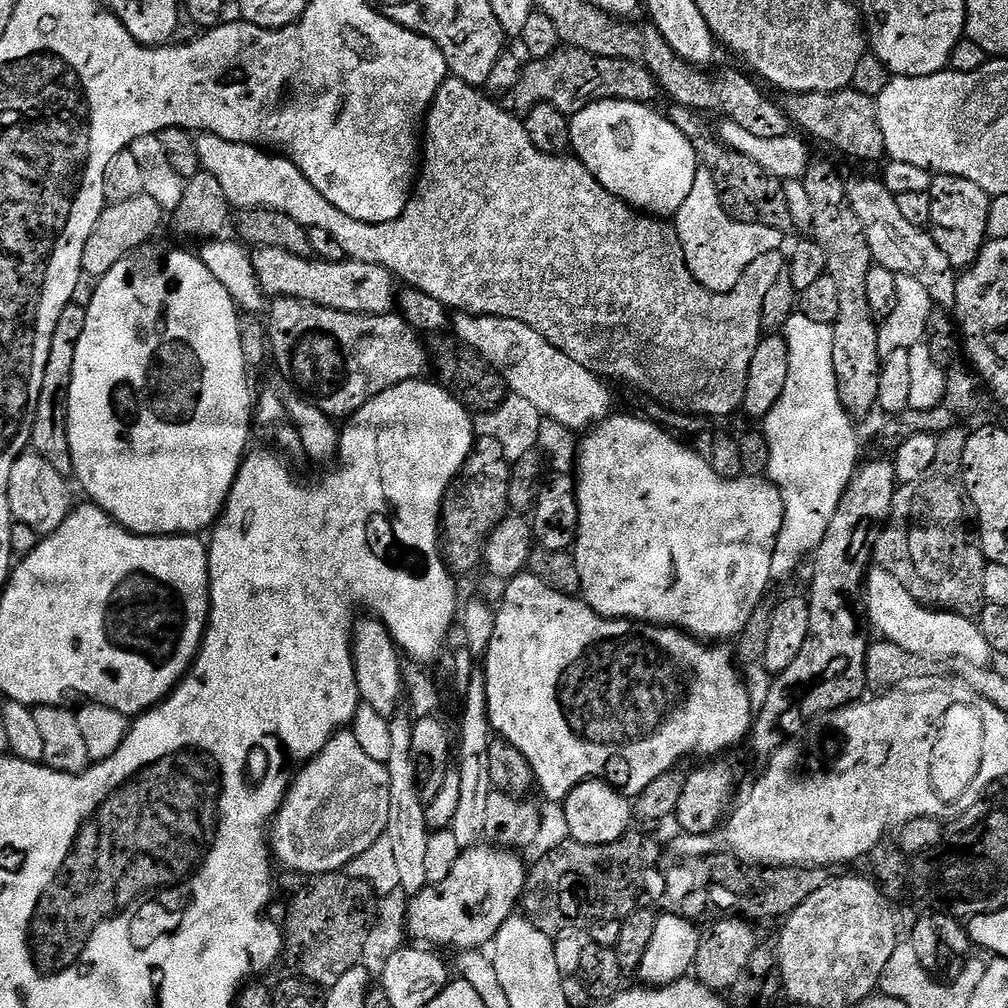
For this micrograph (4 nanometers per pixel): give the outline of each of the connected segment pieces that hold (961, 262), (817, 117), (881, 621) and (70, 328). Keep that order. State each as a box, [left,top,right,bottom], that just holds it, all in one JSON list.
[[932,175,992,270],[783,86,886,160],[862,566,994,666],[31,302,87,478]]

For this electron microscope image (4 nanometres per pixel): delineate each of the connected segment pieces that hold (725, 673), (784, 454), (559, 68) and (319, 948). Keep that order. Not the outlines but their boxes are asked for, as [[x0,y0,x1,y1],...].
[[482,570,754,802],[762,314,861,577],[510,46,661,118],[282,871,378,990]]

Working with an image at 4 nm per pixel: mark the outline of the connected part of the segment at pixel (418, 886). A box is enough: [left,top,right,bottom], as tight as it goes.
[387,724,430,897]

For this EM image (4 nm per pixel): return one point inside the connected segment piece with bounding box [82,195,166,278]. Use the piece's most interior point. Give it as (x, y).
(123, 228)

